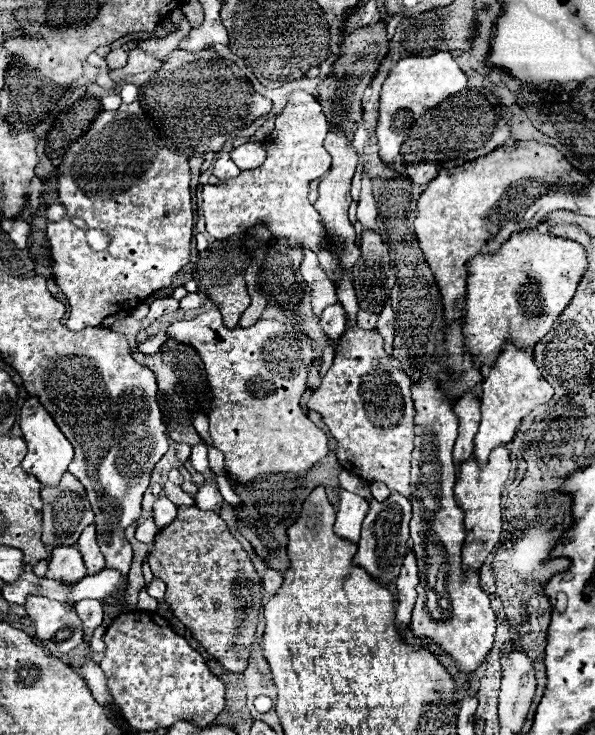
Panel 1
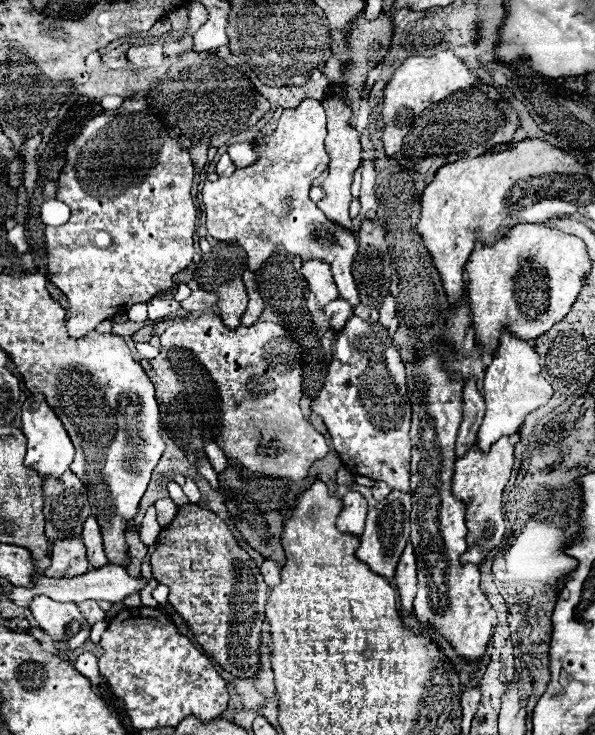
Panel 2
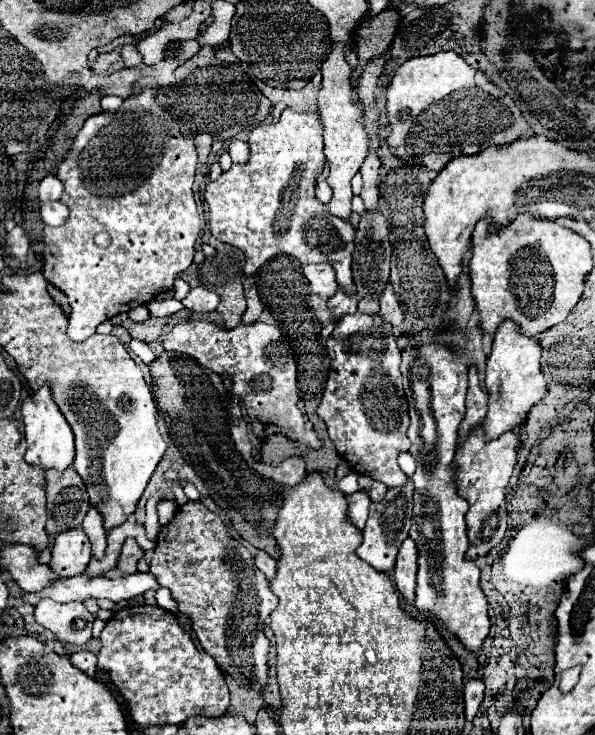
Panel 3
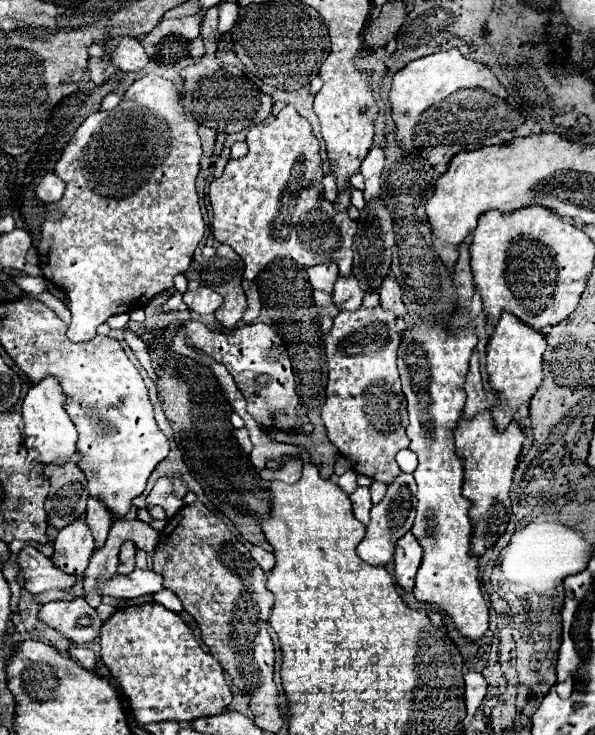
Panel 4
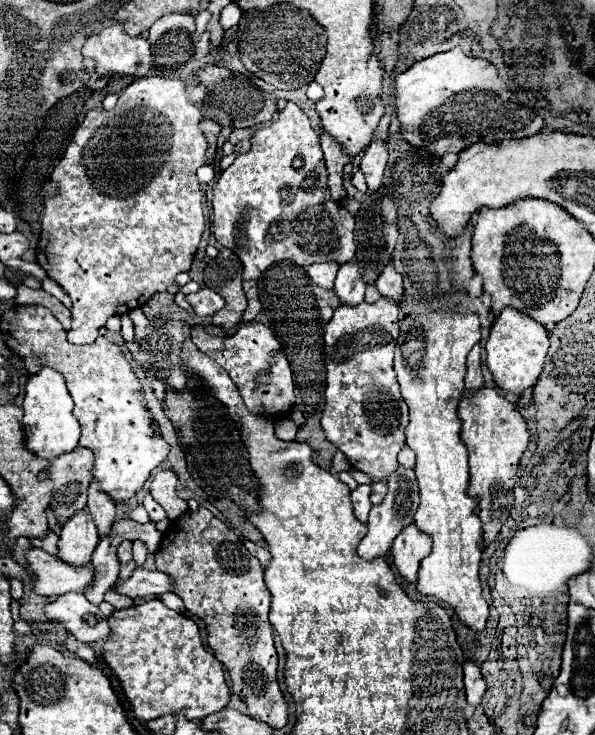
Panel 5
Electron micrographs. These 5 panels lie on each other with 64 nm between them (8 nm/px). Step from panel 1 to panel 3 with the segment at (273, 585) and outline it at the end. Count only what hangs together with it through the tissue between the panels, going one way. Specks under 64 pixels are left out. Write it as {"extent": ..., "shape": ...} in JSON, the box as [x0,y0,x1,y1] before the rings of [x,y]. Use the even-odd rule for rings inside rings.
{"extent":[256,550,276,580],"shape":[[[260,550],[256,554],[256,566],[266,574],[268,580],[274,580],[274,576],[276,576],[276,560],[274,558],[268,558],[266,552]]]}

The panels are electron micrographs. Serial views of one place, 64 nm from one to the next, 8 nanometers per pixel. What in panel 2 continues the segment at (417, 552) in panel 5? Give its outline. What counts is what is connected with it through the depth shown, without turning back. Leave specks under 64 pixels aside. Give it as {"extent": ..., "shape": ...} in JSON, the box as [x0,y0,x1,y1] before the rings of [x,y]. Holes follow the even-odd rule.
{"extent":[396,542,416,616],"shape":[[[408,542],[404,552],[402,552],[402,558],[398,562],[398,570],[396,570],[396,588],[398,588],[398,594],[400,594],[400,612],[402,616],[408,616],[412,612],[412,602],[414,602],[414,596],[416,596],[416,556],[414,556],[414,550],[412,550],[412,544]]]}

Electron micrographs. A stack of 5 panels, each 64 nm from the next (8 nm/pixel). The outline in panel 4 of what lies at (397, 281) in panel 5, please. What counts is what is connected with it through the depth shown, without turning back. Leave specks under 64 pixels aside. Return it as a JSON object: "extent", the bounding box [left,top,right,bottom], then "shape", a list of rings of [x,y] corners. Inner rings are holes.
{"extent":[380,274,406,320],"shape":[[[390,274],[384,278],[384,286],[380,288],[380,306],[382,306],[384,310],[394,312],[396,320],[398,320],[398,318],[404,318],[404,314],[406,314],[406,308],[404,308],[404,304],[402,304],[400,286],[398,286],[396,278],[392,278]]]}

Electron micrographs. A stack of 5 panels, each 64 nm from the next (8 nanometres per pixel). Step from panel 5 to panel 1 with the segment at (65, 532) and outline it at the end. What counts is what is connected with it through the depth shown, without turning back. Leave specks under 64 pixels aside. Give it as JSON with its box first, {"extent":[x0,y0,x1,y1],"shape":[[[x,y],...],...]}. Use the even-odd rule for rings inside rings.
{"extent":[46,546,86,584],"shape":[[[58,546],[58,548],[54,548],[46,576],[52,578],[52,580],[58,580],[62,584],[74,584],[74,580],[84,578],[86,568],[84,568],[78,546]]]}

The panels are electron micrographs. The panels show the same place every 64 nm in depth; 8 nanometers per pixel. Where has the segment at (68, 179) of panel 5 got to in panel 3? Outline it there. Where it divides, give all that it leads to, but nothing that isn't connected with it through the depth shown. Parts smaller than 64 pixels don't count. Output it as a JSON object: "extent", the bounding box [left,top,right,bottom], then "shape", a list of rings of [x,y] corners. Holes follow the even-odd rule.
{"extent":[44,78,202,342],"shape":[[[144,78],[140,80],[132,94],[124,100],[124,104],[114,110],[114,112],[102,112],[102,114],[94,114],[90,116],[82,130],[78,132],[78,136],[74,138],[74,144],[70,146],[64,162],[58,166],[58,178],[64,184],[64,192],[60,196],[60,202],[64,202],[70,208],[70,218],[66,224],[58,226],[58,228],[44,228],[44,276],[48,282],[52,282],[56,288],[60,288],[72,306],[72,314],[68,318],[68,336],[76,342],[86,340],[88,336],[96,334],[94,328],[102,322],[106,322],[108,318],[116,316],[116,314],[124,314],[128,310],[132,310],[134,306],[146,304],[150,300],[154,300],[160,292],[172,290],[174,288],[174,280],[180,272],[184,272],[194,258],[194,242],[200,236],[202,224],[200,224],[200,216],[196,210],[196,202],[194,202],[194,194],[192,194],[192,184],[194,184],[194,170],[196,170],[196,148],[194,148],[194,140],[184,138],[180,134],[178,128],[178,120],[174,120],[170,116],[168,110],[164,110],[158,102],[156,96],[162,92],[162,86],[154,86],[152,78]]]}

